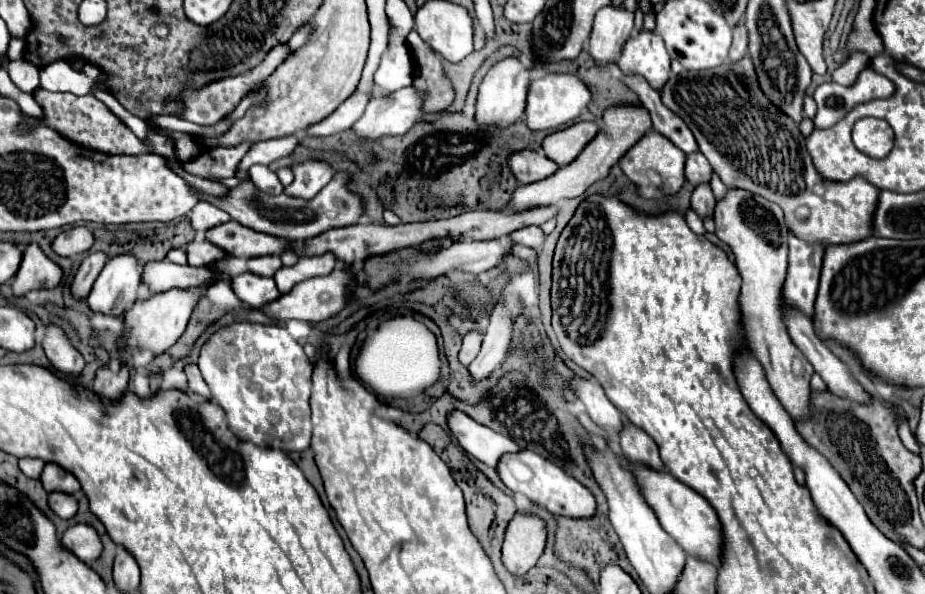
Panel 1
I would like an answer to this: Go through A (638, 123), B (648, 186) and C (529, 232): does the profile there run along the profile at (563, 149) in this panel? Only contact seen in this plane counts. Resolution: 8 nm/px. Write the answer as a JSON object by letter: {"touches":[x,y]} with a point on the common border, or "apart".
{"A":{"touches":[583,148]},"B":"apart","C":"apart"}

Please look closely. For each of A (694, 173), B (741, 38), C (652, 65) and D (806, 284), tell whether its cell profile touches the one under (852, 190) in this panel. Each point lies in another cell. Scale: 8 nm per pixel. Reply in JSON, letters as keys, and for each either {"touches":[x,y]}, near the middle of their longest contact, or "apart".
{"A":{"touches":[707,159]},"B":{"touches":[738,59]},"C":{"touches":[666,81]},"D":{"touches":[806,239]}}

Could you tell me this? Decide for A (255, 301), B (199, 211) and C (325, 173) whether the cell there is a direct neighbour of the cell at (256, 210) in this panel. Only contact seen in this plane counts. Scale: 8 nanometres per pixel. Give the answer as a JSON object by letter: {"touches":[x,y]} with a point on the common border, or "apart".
{"A":"apart","B":{"touches":[218,206]},"C":{"touches":[314,195]}}

